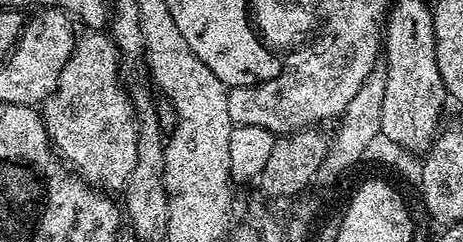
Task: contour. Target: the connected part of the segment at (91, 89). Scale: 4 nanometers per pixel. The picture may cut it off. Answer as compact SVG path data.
M86 31L83 34L75 40L72 55L58 74L54 94L41 106L42 121L55 154L87 185L99 191L122 191L132 175L132 167L136 167L138 154L138 122L134 103L131 94L122 90L122 81L118 78L120 58L114 42L102 31Z

